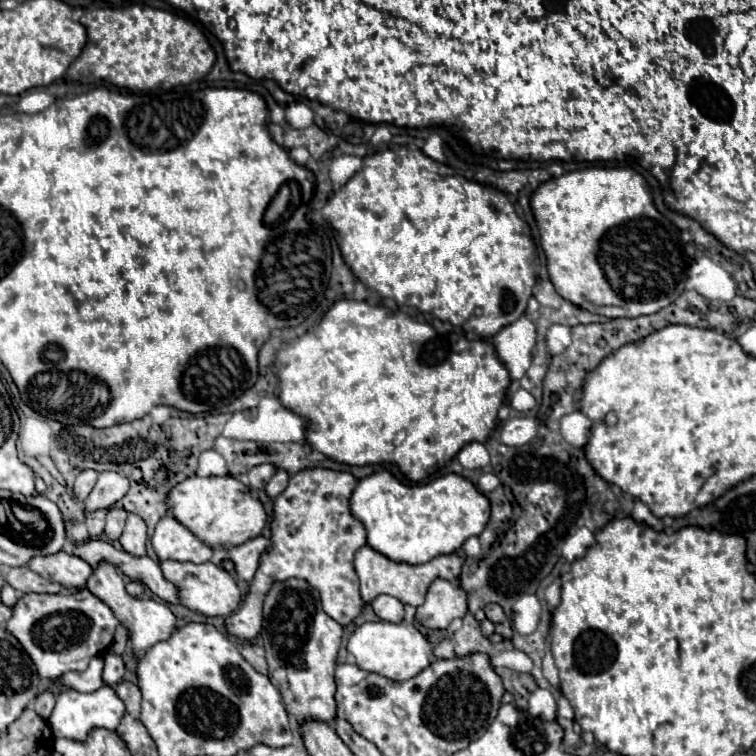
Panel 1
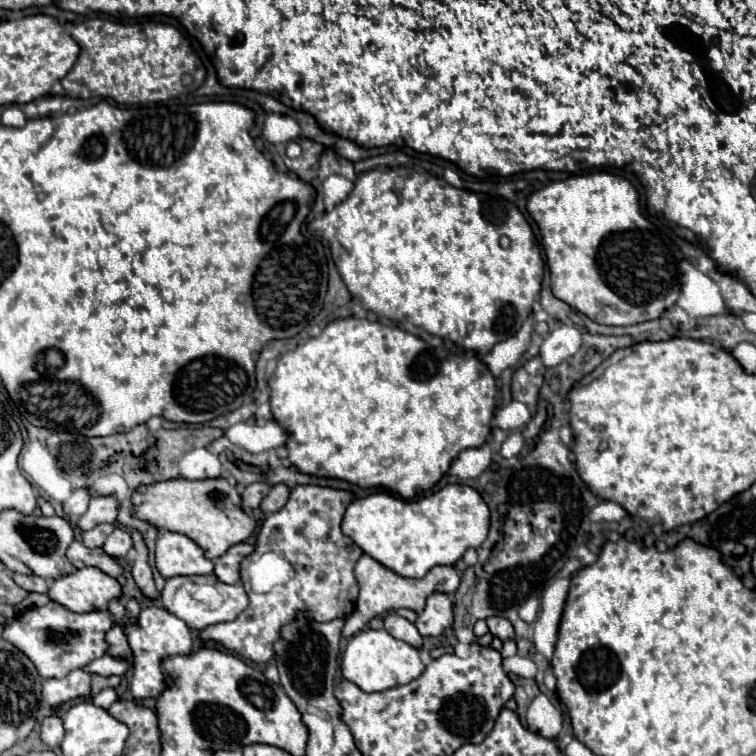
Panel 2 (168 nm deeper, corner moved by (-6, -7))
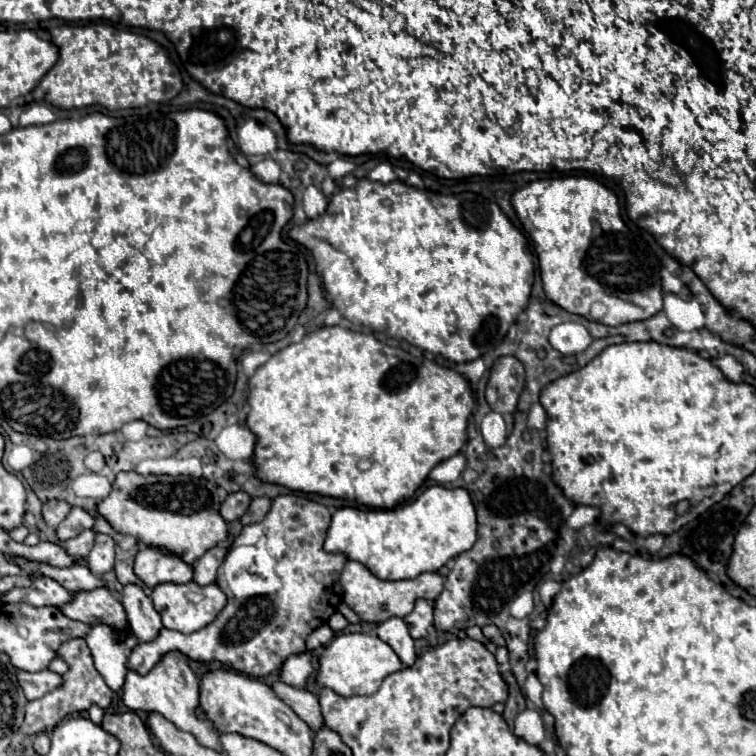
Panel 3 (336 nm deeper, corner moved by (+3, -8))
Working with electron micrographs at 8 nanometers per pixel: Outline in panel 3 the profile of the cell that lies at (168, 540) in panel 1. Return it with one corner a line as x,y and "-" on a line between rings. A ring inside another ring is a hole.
140,548
134,560
134,574
148,586
154,588
164,582
184,584
192,580
192,566
156,548

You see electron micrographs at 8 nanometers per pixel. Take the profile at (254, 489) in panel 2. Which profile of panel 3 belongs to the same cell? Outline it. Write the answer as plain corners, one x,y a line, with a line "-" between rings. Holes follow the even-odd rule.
234,492
234,494
228,494
228,498
222,502
220,506
220,516
226,520
226,522
234,522
238,520
250,506
250,496
244,494
244,492

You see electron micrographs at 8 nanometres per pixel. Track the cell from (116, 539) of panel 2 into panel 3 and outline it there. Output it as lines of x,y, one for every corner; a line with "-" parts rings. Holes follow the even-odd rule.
98,534
94,548
86,560
86,566
90,568
92,574
102,576
114,568
114,554
116,554
114,540
106,534

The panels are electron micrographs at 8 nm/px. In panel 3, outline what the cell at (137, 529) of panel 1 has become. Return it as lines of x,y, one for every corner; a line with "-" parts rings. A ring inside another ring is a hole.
128,584
122,592
122,606
128,614
128,624
142,642
156,640
158,632
162,630
162,622
158,612
152,606
152,600
142,592
142,588

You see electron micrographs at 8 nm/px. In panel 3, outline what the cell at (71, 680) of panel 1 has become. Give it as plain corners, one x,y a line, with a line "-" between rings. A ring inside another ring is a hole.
42,670
42,672
18,672
18,686
24,690
24,696
28,700
34,698
42,698
44,694
48,694
50,690
54,690
56,686
62,684
60,674
54,674
50,670

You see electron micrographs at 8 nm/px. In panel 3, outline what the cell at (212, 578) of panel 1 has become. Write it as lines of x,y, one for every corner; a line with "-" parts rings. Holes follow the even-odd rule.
186,582
186,584
160,584
160,586
156,586
152,590
152,596
150,598
154,602
156,612
162,618
162,624
168,630
178,630
182,634
190,634
190,632
196,632
196,630
204,628
226,606
226,596
224,596
224,592
216,584
208,584
208,586
200,586
196,582

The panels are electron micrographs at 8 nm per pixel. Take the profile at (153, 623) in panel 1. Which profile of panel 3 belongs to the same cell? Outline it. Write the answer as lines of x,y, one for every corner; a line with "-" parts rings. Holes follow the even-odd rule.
168,652
160,658
160,662
150,670
150,674
140,676
136,672
128,672
126,684
124,684
124,704
130,710
144,710
144,712
160,712
166,720
170,720
178,730
190,732
202,746
214,748
216,752
224,752
218,742
218,732
214,732
214,726
206,716
196,716
196,710
200,706
200,684
194,672
188,666
188,658
180,652

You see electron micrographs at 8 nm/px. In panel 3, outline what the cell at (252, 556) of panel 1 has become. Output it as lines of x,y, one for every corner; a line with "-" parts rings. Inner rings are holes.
214,546
210,548
204,556
200,556
196,562
194,562
194,582
200,584
200,586
206,586
206,584
212,584
214,578
216,578
216,568
222,564
226,556
226,550
220,548
220,546

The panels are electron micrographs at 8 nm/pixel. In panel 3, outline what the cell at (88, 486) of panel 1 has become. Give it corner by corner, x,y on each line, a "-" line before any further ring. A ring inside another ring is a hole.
50,500
42,506
42,518
50,528
56,528
66,518
68,512
70,512
70,506
62,500

